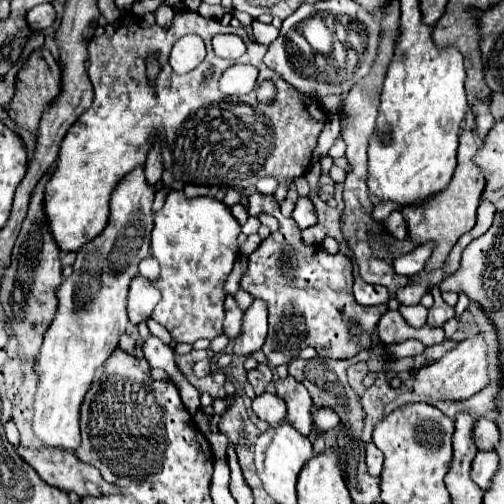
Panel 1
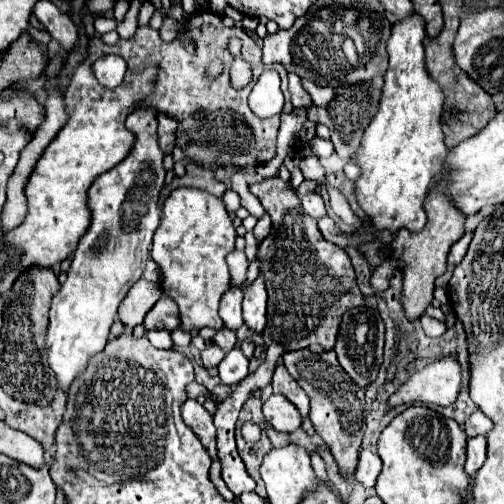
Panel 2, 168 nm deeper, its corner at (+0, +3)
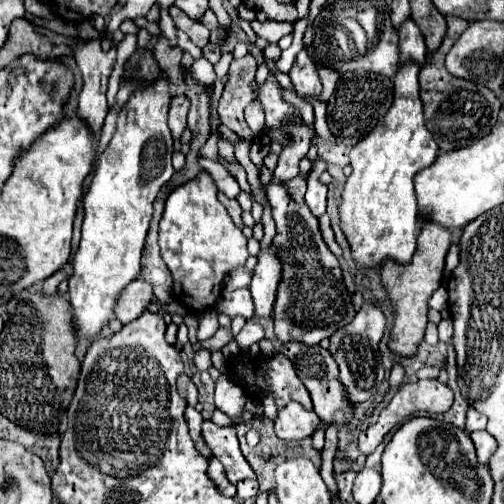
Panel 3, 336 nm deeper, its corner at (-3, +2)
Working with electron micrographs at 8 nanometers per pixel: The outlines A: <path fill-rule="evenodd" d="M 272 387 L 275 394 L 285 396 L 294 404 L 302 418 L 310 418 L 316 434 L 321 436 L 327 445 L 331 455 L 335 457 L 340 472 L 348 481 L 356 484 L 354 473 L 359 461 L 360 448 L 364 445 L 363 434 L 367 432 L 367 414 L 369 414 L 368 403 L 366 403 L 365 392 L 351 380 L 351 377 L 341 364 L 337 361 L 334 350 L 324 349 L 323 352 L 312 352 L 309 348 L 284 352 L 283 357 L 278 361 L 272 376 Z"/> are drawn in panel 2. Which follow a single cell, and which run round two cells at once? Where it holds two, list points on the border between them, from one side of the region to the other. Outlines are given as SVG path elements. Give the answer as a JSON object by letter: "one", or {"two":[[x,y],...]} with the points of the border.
{"A":{"two":[[281,360],[286,371],[297,382],[308,398],[308,416]]}}

